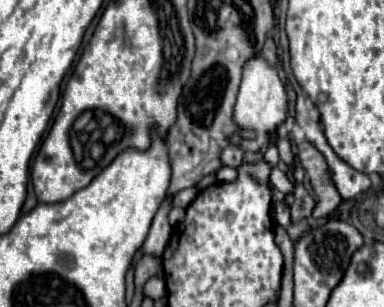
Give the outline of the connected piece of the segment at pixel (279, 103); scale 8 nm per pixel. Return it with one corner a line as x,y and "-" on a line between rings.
263,56
261,58
251,58
245,64
245,74
243,82
237,94
237,104
235,104
235,122
241,128
253,130
253,132
267,132
273,134
287,118
287,94
283,88
283,82
277,76
277,70
271,68

